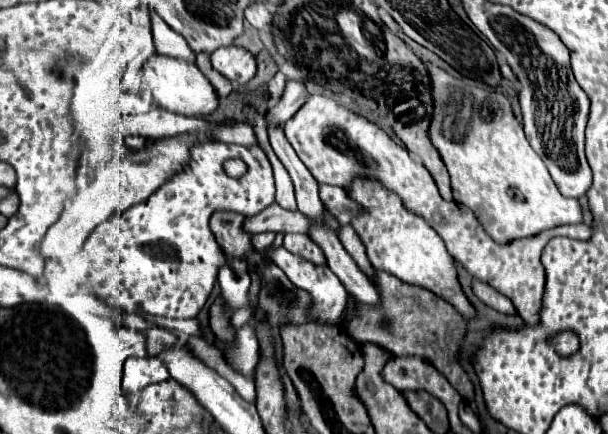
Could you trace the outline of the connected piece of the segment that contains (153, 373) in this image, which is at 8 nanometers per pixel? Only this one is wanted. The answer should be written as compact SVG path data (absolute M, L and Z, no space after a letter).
M159 356L129 358L125 362L125 378L123 378L127 402L131 406L135 406L139 402L139 394L147 386L169 380L169 378L171 378L171 374L167 374L167 364Z

